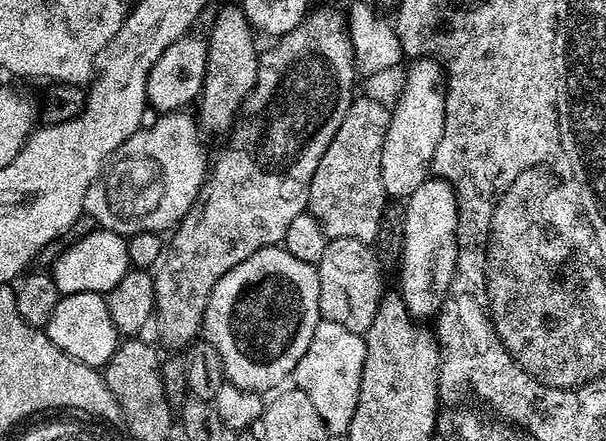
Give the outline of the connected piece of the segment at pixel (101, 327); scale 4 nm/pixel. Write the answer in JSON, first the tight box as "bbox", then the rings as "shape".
{"bbox":[46,292,122,368],"shape":[[[94,292],[63,295],[58,308],[54,308],[54,316],[50,316],[46,333],[51,342],[58,344],[58,348],[66,352],[66,356],[97,368],[103,368],[108,363],[122,341],[122,335],[116,331],[114,322],[110,320],[107,297]]]}

